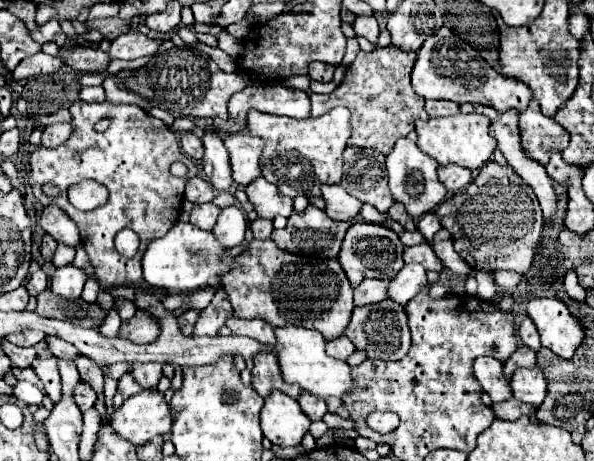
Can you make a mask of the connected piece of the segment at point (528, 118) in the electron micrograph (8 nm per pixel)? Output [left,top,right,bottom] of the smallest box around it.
[519,100,569,166]

